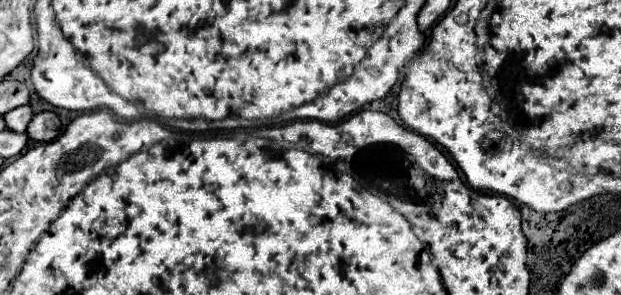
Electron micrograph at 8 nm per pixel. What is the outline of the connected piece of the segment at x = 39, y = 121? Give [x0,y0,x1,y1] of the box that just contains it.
[28,111,60,143]

